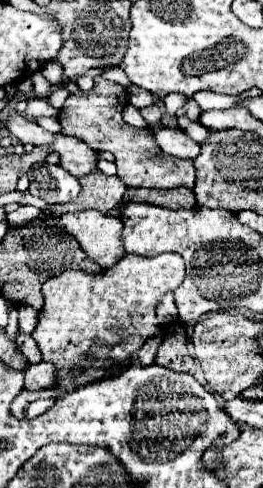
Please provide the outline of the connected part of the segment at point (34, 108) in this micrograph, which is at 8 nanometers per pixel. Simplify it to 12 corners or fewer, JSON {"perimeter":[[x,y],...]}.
{"perimeter":[[27,97],[27,117],[53,117],[59,111],[47,99]]}

